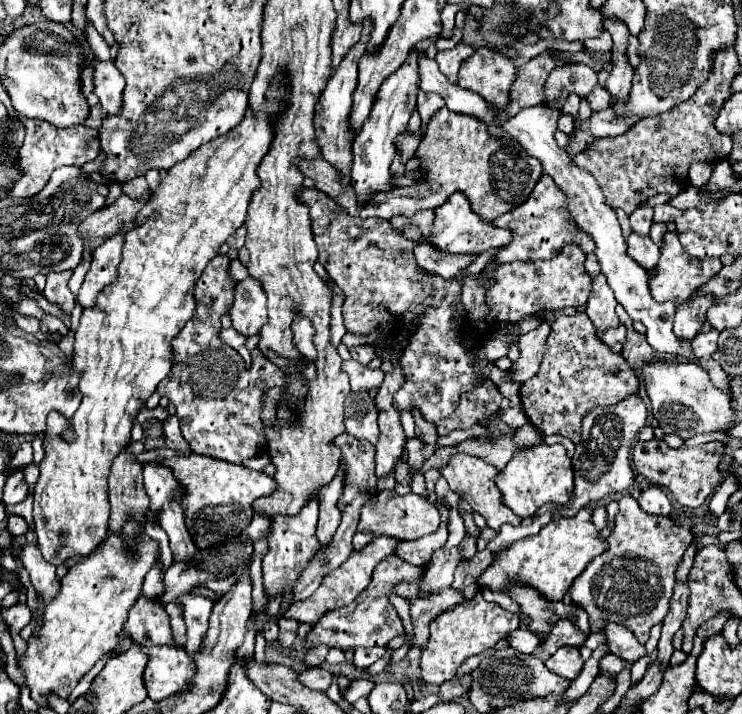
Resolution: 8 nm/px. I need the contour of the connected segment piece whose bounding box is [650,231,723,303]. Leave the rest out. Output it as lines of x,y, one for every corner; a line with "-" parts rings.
666,231
664,233
664,245
660,249
660,259
654,269
650,269
650,293
656,301
684,301
688,295
684,293
696,293
703,284
719,273
723,265
719,258
690,259
682,247
676,233

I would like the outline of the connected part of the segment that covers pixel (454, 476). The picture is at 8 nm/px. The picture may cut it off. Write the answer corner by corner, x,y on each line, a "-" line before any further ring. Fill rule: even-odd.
458,453
450,459
450,465
446,465
444,469
440,469
440,475
446,477
450,489
462,497
464,501
468,501
472,505
472,509
476,513
480,513
486,521
488,521
488,527
492,527
494,531
500,529
500,525
504,523
510,523
510,525
518,525
522,521
522,517
518,517
516,513
512,513
502,501
500,501
500,491
496,489
496,483
494,483
494,477
496,477
498,469
488,465
486,461
478,459
478,457
468,457
464,453

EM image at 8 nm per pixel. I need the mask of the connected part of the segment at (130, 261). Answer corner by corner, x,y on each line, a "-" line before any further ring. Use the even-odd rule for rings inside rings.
284,77
272,81
272,93
268,93
268,97
272,97
272,105
268,105
264,113
256,113
256,109
248,107
248,113
240,125
230,129
226,135
220,135
214,141
202,145
168,171
158,191
144,205
140,219
136,219
136,229
126,233
122,261
118,265
118,279
104,287
100,297
96,297
96,303
84,309
80,317
80,325
74,331
72,367
80,371
76,389
82,395
82,403
72,419
66,419
60,413
48,413
44,459
40,463
40,477
34,489
34,523
38,547
42,557
54,565
64,565
68,557
92,553
96,543
100,545
100,541
104,541
108,535
108,475
112,461
130,443
134,417
146,399
154,393
156,385
170,373
172,339
196,309
196,281
200,279
208,261
218,255
220,245
244,223
250,197
256,189
260,189
256,167
268,153
274,137
274,129
268,125
268,113
276,113
276,109
280,109
280,101
284,101
-
70,427
74,431
74,439
64,439
64,431

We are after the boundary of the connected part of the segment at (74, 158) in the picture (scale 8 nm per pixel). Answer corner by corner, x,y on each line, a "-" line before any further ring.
22,117
20,121
26,127
26,139
20,149
20,163
18,163
18,169
22,171
22,175
10,187
10,191
4,191
6,195
12,195
12,197
36,195
48,183
48,179
56,167
62,167
62,165
82,167
84,163
94,161
98,157
100,143
98,143
96,129
90,129
86,125
78,125
72,129
58,129
58,127
50,125
48,121
36,121
36,119
26,119
26,117

